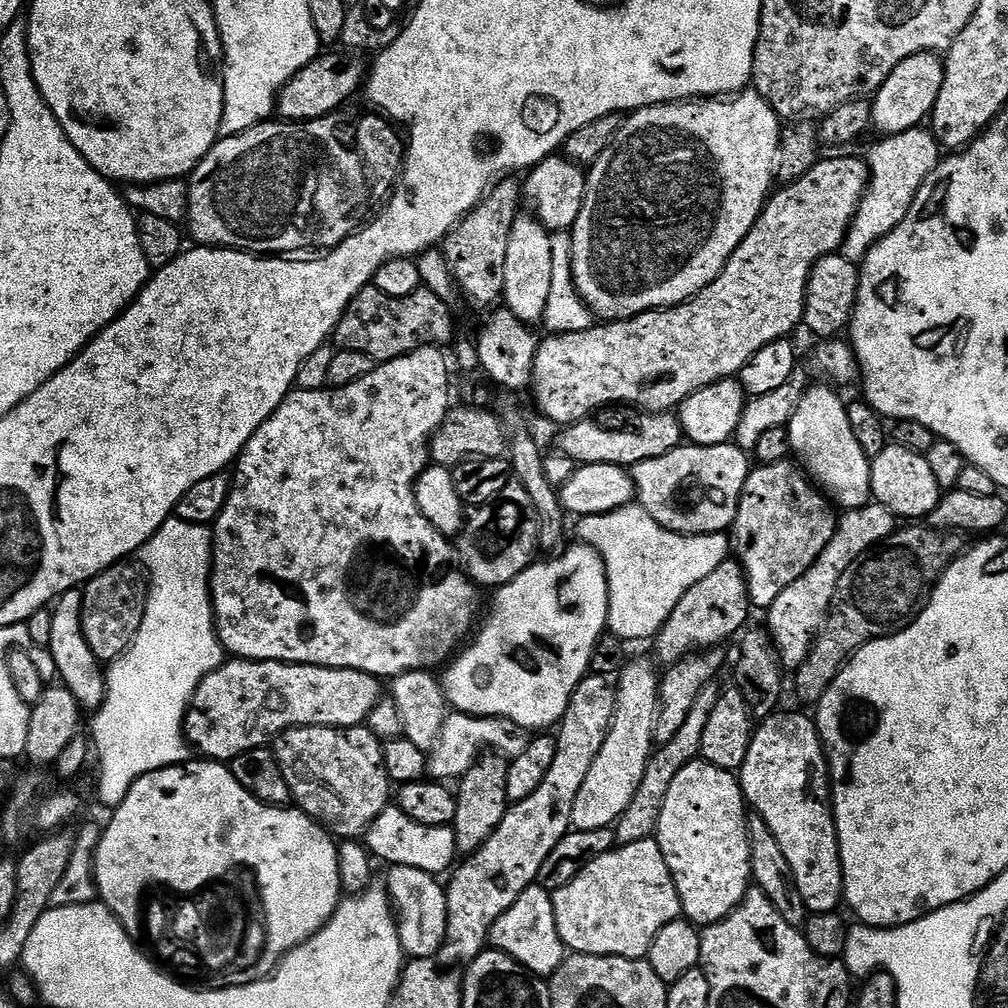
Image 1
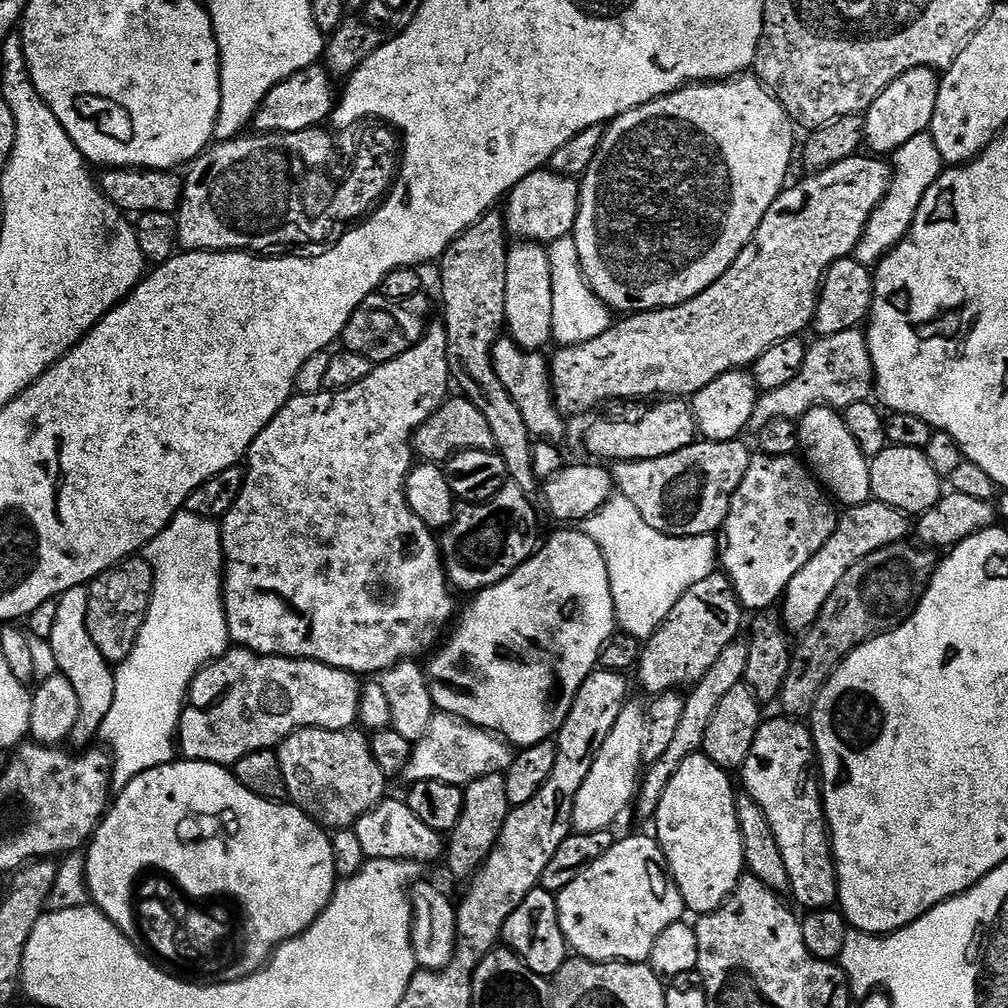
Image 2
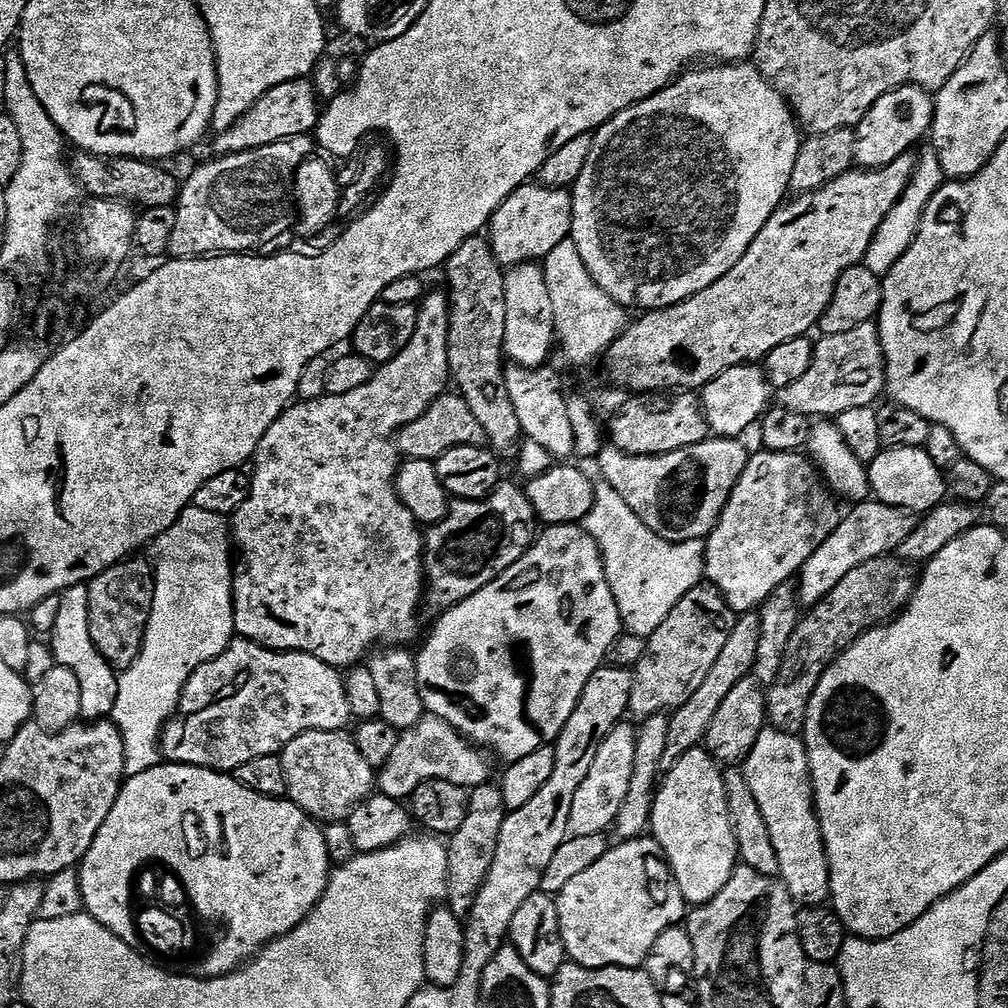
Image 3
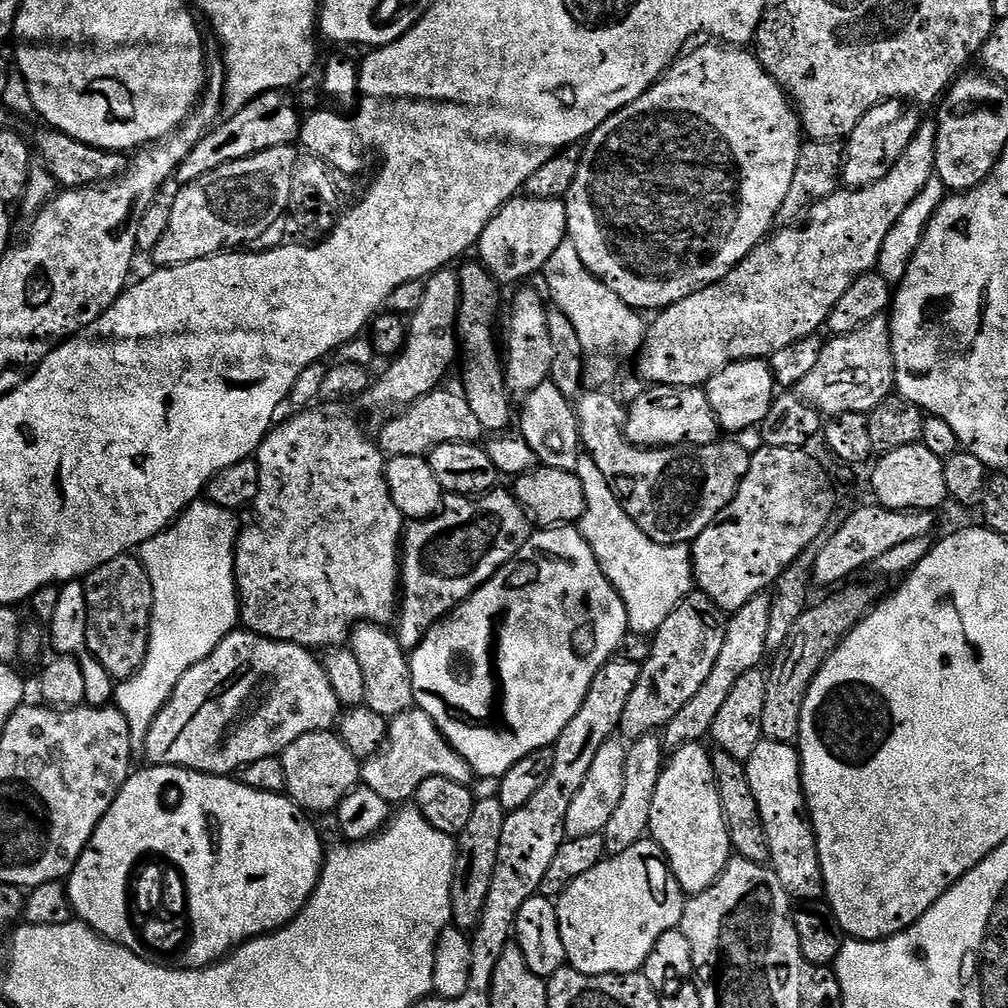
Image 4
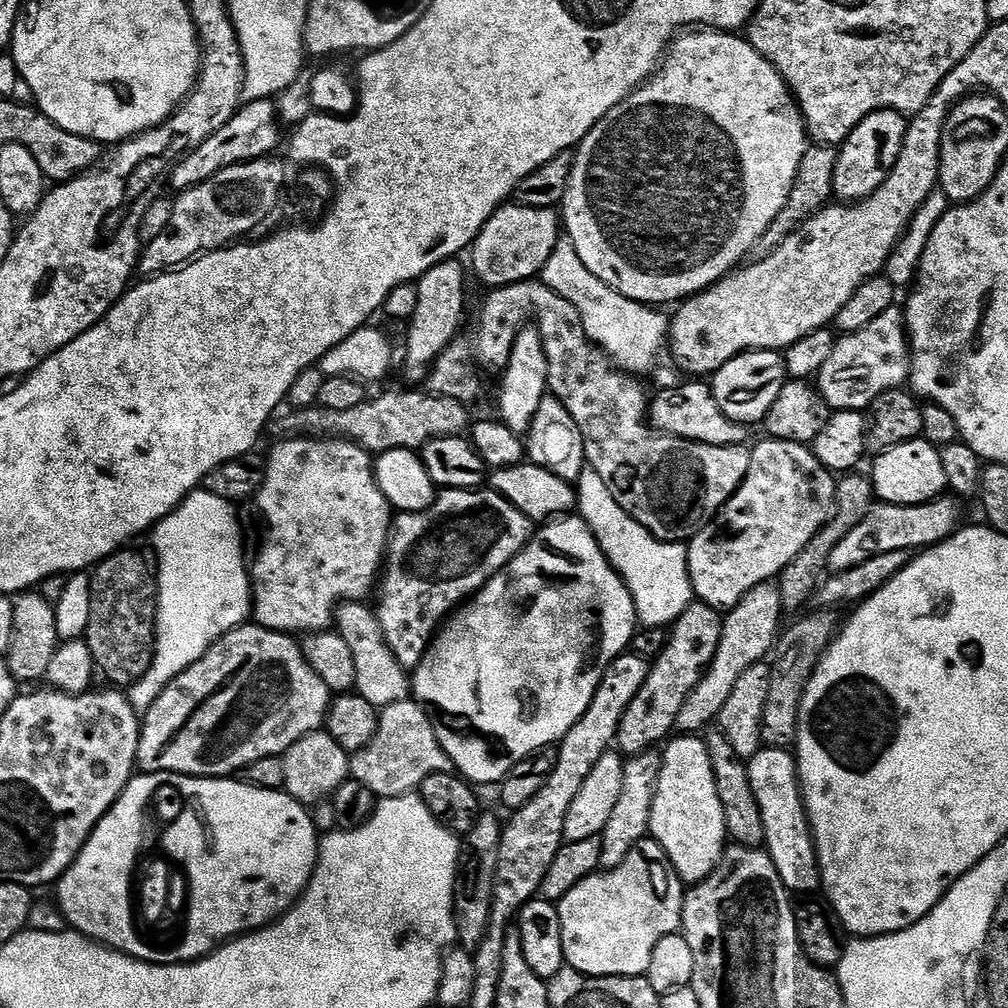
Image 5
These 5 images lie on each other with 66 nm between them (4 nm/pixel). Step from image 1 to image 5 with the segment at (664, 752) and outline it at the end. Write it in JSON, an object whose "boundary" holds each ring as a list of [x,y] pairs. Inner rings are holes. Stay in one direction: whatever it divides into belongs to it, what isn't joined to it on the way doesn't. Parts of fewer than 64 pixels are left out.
{"boundary":[[[769,582],[754,586],[754,590],[750,590],[750,594],[746,594],[746,598],[742,598],[742,602],[738,602],[738,606],[724,616],[718,650],[698,686],[690,690],[690,698],[686,698],[682,710],[678,710],[675,726],[677,733],[700,734],[719,721],[722,706],[726,706],[740,675],[745,670],[750,670],[750,666],[761,663],[767,657],[764,656],[767,652],[769,655],[773,651],[782,632],[782,628],[776,625],[776,612],[784,612],[782,594],[779,583]]]}

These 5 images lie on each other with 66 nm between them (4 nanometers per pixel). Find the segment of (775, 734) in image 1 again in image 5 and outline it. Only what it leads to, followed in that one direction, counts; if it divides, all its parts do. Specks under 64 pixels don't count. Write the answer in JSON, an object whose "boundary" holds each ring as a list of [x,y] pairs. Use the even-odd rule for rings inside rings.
{"boundary":[[[761,747],[758,754],[754,754],[754,758],[747,761],[748,773],[750,774],[750,787],[754,789],[754,798],[758,798],[758,810],[762,810],[762,826],[764,827],[764,848],[768,857],[774,862],[774,866],[778,870],[778,878],[782,878],[784,887],[792,894],[816,894],[821,891],[822,881],[820,878],[820,859],[816,853],[816,841],[812,839],[812,825],[808,823],[808,812],[804,809],[804,796],[800,792],[800,774],[796,771],[796,757],[788,748],[770,748]]]}

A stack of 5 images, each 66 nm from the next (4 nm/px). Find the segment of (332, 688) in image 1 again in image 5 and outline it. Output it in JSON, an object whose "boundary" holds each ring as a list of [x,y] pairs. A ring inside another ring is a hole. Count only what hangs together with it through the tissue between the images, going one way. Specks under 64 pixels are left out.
{"boundary":[[[245,622],[239,628],[228,632],[210,650],[206,650],[196,659],[194,666],[190,666],[162,694],[149,706],[148,711],[143,713],[142,727],[140,729],[140,741],[138,742],[138,754],[136,766],[141,773],[145,772],[173,772],[179,776],[207,776],[209,778],[228,778],[239,773],[248,764],[258,762],[258,758],[270,758],[271,756],[283,757],[294,742],[298,742],[306,734],[319,732],[325,727],[328,710],[330,707],[330,693],[326,682],[314,674],[314,670],[306,662],[304,649],[299,643],[296,644],[291,635],[286,632],[272,632],[268,628],[262,628],[255,622]]]}

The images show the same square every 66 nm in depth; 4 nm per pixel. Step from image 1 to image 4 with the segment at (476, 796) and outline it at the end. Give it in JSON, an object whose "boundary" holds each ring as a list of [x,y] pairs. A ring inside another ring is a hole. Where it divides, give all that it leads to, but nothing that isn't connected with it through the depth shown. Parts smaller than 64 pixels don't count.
{"boundary":[[[495,795],[477,799],[474,814],[470,814],[470,822],[466,830],[455,837],[456,861],[452,875],[452,919],[455,927],[466,933],[476,931],[482,918],[482,910],[486,906],[486,894],[490,894],[490,882],[494,882],[494,870],[498,862],[498,846],[502,842],[502,826],[506,813],[502,802]]]}

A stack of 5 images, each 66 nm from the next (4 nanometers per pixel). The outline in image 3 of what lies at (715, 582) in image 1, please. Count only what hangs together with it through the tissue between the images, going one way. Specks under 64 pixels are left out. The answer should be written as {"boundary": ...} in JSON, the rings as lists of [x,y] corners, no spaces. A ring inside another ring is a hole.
{"boundary":[[[701,582],[686,594],[670,610],[670,615],[654,634],[647,637],[648,645],[642,654],[642,662],[638,662],[632,672],[632,689],[630,690],[630,702],[628,712],[637,716],[637,721],[644,721],[647,716],[653,716],[659,712],[671,714],[676,709],[681,708],[686,702],[690,702],[690,697],[697,692],[698,686],[702,686],[702,681],[706,679],[706,674],[710,674],[714,662],[718,659],[722,646],[726,646],[726,638],[730,638],[730,630],[734,630],[737,613],[730,610],[726,598],[722,598],[720,591],[707,582]]]}

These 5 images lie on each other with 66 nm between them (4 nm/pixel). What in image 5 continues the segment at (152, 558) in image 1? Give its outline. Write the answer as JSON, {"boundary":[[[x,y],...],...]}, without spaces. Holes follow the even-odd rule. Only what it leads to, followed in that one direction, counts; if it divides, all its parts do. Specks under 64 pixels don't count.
{"boundary":[[[197,490],[191,492],[188,497],[186,497],[181,504],[167,516],[166,519],[160,520],[157,522],[156,527],[152,529],[150,533],[150,539],[152,539],[152,548],[156,551],[156,556],[154,555],[154,564],[156,570],[156,586],[157,586],[157,600],[156,600],[156,653],[154,654],[154,658],[152,659],[152,665],[150,666],[150,670],[146,670],[146,674],[143,676],[142,679],[138,681],[137,684],[133,684],[131,688],[127,689],[126,695],[129,702],[132,704],[133,710],[137,714],[143,714],[148,711],[148,708],[156,699],[160,697],[162,694],[162,690],[166,690],[166,686],[170,686],[170,682],[174,682],[174,678],[178,678],[178,674],[182,674],[189,668],[190,666],[194,666],[194,662],[196,661],[197,657],[193,655],[192,648],[197,648],[201,653],[205,652],[206,650],[210,650],[210,646],[214,646],[218,643],[226,633],[232,632],[235,628],[239,628],[241,624],[245,623],[249,619],[250,613],[252,611],[252,581],[250,579],[250,568],[249,565],[246,563],[246,556],[244,560],[244,536],[240,533],[240,520],[236,517],[237,509],[230,503],[228,500],[223,500],[222,498],[218,498],[214,494],[210,494],[209,492],[205,492],[203,490]]]}

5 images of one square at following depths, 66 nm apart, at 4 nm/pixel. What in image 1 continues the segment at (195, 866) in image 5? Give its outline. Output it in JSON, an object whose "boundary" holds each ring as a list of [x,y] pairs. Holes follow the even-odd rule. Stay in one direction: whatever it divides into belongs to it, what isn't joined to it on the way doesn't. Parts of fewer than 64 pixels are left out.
{"boundary":[[[196,758],[191,762],[158,769],[139,777],[130,787],[125,801],[115,808],[111,816],[112,821],[106,826],[103,825],[100,842],[96,847],[96,891],[99,899],[120,919],[120,924],[128,931],[131,940],[146,946],[149,955],[158,956],[162,961],[185,972],[189,976],[187,979],[201,989],[237,988],[269,976],[288,953],[321,932],[340,905],[342,889],[339,878],[339,850],[337,841],[328,829],[311,820],[295,806],[274,808],[254,798],[241,786],[238,778],[234,778],[227,763]],[[180,852],[188,852],[184,856],[184,880],[180,880],[180,868],[176,865]]]}

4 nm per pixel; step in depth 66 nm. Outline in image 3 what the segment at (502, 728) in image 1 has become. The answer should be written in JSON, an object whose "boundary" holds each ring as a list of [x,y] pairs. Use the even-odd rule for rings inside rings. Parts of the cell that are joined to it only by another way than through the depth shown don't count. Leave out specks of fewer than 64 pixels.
{"boundary":[[[425,715],[415,727],[401,733],[394,753],[377,775],[379,793],[402,802],[409,799],[422,782],[430,780],[451,782],[469,790],[477,788],[491,779],[488,762],[482,755],[474,744],[444,720]]]}

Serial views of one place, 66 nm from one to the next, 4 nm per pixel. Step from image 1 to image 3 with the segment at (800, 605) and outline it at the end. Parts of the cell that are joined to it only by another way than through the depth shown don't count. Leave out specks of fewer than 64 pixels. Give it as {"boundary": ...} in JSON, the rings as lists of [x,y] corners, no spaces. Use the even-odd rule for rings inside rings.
{"boundary":[[[869,498],[857,503],[852,513],[841,519],[840,525],[810,554],[798,573],[798,591],[800,602],[805,609],[813,608],[822,598],[854,570],[854,566],[862,566],[862,562],[870,562],[879,556],[895,553],[906,542],[906,537],[914,534],[918,520],[913,513],[905,512],[903,508],[895,508],[889,504],[882,504],[875,498]]]}

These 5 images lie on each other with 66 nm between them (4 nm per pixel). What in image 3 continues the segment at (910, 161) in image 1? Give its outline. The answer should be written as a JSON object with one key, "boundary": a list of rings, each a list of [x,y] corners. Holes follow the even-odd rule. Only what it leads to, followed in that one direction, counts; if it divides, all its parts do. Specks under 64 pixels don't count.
{"boundary":[[[930,146],[925,147],[925,152],[919,153],[912,181],[906,186],[902,198],[898,198],[894,210],[890,210],[890,214],[886,214],[882,226],[878,226],[878,230],[866,250],[862,262],[870,270],[870,274],[883,278],[894,266],[894,262],[898,262],[898,258],[902,258],[902,254],[906,254],[906,250],[910,250],[910,242],[914,242],[916,231],[922,222],[922,214],[926,210],[930,198],[934,198],[934,194],[944,183],[946,183],[946,177],[938,162],[936,152]]]}

